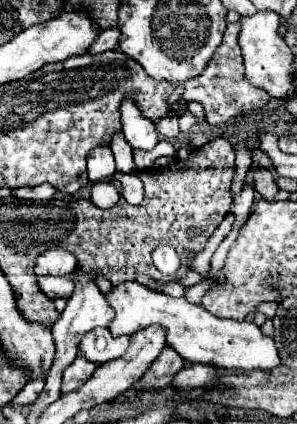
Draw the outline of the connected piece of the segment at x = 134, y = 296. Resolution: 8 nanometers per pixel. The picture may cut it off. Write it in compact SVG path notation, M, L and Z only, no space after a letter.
M136 281L120 283L106 293L110 307L114 309L114 319L108 325L114 337L134 335L150 325L160 325L166 329L166 345L172 347L182 359L192 363L214 363L224 369L244 369L244 371L272 371L280 365L280 355L274 339L266 337L256 323L218 319L200 305L188 303L184 297L174 299L158 291L150 291Z

